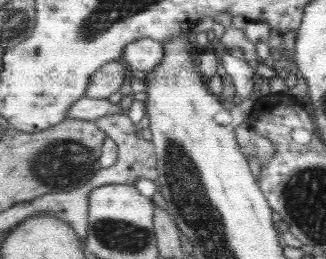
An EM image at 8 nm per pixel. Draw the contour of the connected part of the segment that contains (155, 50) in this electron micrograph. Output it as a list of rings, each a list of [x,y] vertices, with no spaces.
[[[142,38],[133,41],[124,49],[122,59],[127,62],[131,71],[143,71],[152,73],[159,65],[164,56],[162,42],[152,38]]]

